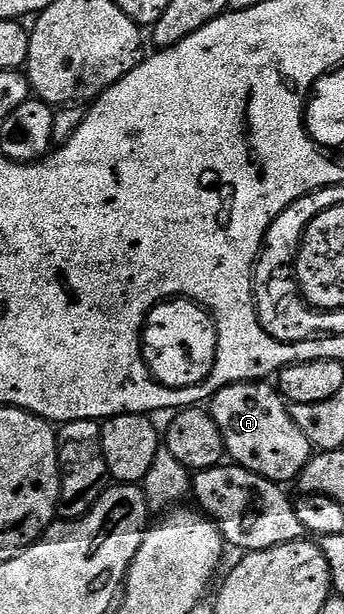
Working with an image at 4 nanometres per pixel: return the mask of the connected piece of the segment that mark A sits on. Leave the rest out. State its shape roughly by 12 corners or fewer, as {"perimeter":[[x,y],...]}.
{"perimeter":[[268,382],[218,390],[210,411],[237,465],[281,486],[314,455]]}

